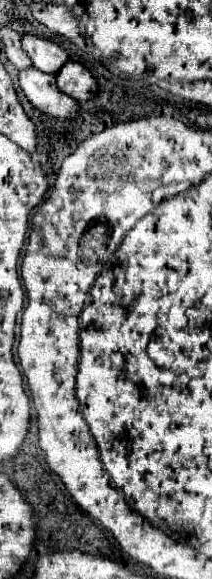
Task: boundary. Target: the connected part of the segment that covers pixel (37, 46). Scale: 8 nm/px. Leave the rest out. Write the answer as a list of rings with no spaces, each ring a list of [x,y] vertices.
[[[26,34],[22,36],[22,46],[40,72],[58,74],[58,70],[68,62],[68,52],[50,40]]]

